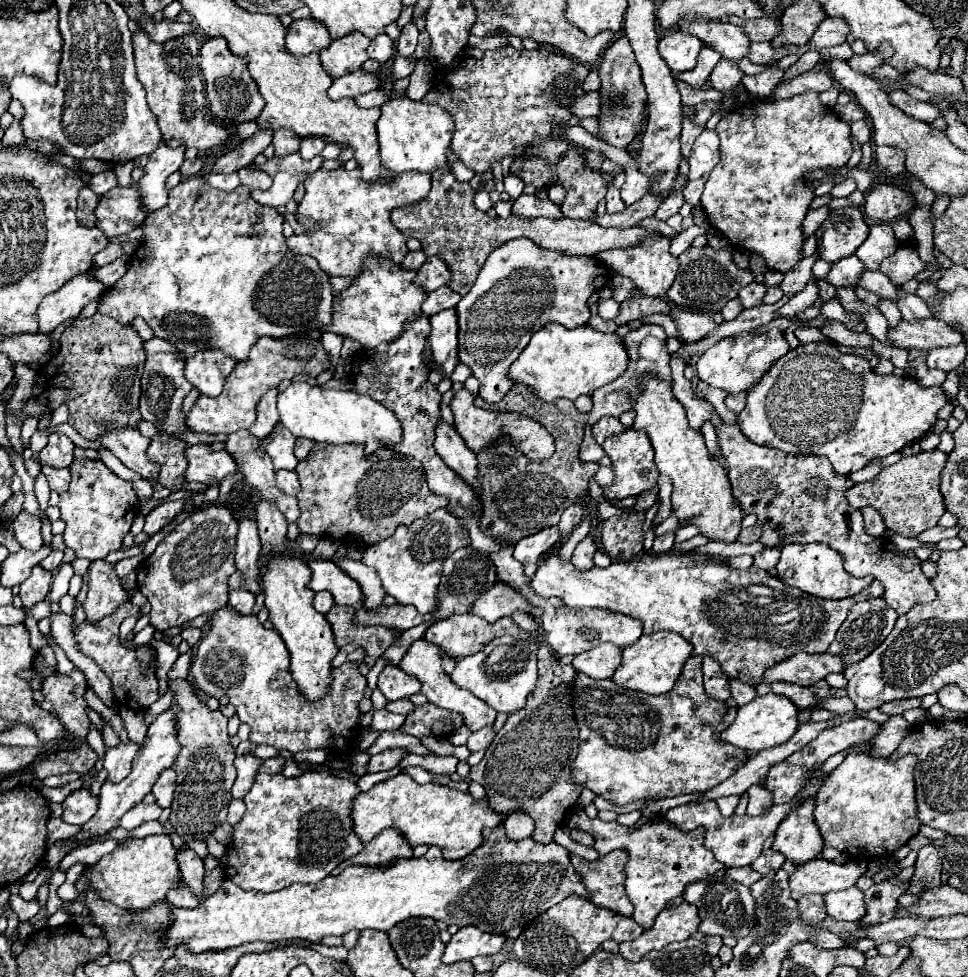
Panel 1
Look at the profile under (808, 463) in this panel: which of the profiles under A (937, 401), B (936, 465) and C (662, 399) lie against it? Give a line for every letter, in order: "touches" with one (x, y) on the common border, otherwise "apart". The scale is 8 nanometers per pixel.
A: touches (790, 453)
B: touches (848, 499)
C: touches (731, 489)

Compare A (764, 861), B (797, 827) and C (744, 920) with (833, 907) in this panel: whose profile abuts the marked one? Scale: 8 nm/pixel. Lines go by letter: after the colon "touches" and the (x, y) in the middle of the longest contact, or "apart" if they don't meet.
A: apart
B: apart
C: apart

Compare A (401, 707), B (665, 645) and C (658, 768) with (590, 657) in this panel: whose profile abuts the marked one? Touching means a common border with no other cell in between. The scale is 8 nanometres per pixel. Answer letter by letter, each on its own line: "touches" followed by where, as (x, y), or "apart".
A: apart
B: touches (618, 665)
C: touches (594, 678)

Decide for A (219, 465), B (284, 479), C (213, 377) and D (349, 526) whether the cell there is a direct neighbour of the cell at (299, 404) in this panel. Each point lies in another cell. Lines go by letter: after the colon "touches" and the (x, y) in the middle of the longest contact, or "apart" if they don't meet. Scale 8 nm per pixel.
A: apart
B: apart
C: apart
D: touches (354, 444)

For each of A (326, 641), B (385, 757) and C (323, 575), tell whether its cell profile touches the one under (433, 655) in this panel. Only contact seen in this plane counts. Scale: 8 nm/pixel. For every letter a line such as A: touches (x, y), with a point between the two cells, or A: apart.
A: apart
B: apart
C: apart

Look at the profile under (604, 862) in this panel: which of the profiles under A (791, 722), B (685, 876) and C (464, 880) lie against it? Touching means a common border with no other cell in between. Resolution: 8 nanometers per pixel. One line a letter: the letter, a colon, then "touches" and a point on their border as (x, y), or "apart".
A: apart
B: touches (624, 875)
C: touches (580, 876)

